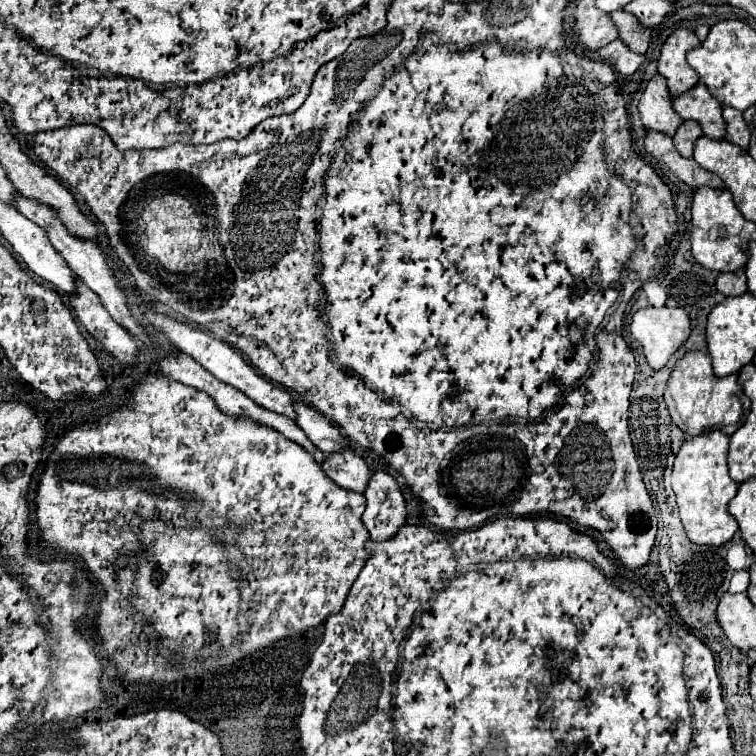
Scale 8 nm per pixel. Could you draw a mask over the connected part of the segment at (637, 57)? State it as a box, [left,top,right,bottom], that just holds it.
[596,40,646,76]

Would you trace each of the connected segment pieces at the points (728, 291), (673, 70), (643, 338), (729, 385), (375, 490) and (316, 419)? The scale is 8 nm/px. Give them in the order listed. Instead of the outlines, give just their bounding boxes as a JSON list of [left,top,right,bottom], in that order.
[[716,270,746,296],[658,28,700,98],[632,308,690,370],[664,352,746,436],[364,474,406,542],[296,402,350,454]]

